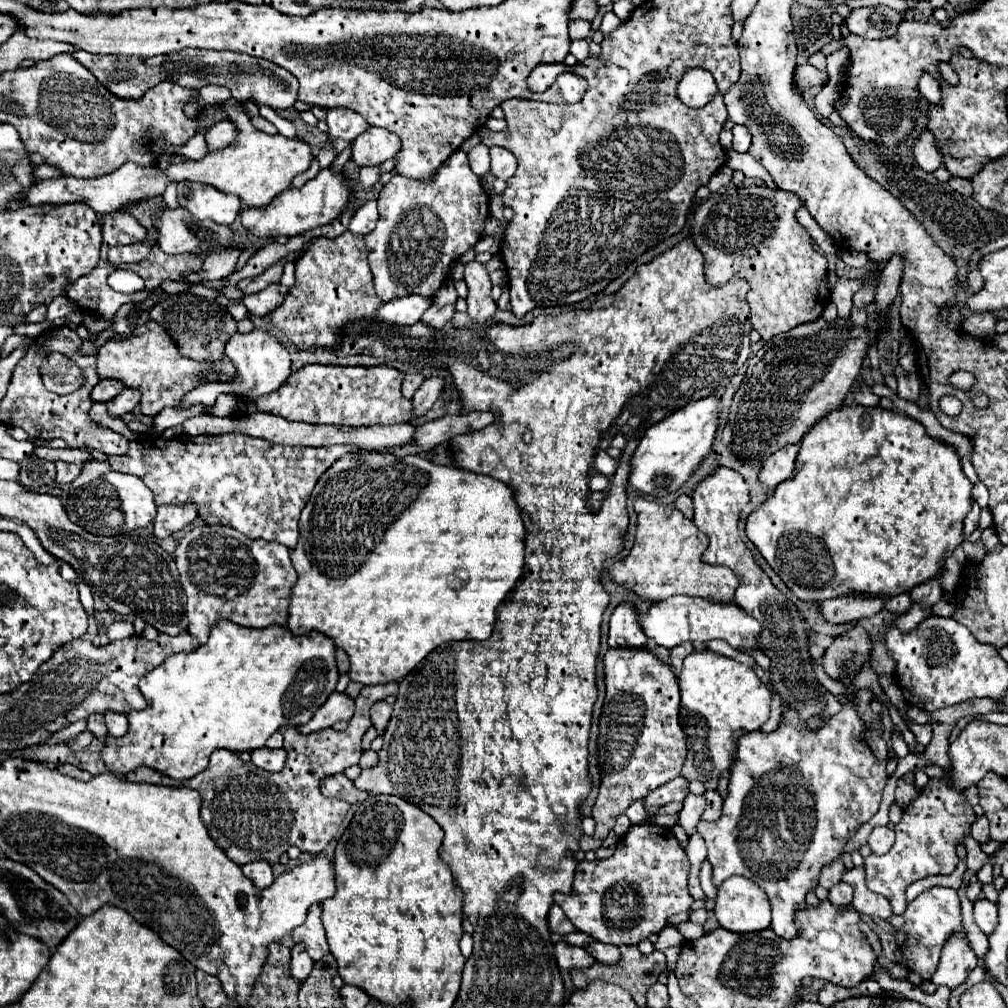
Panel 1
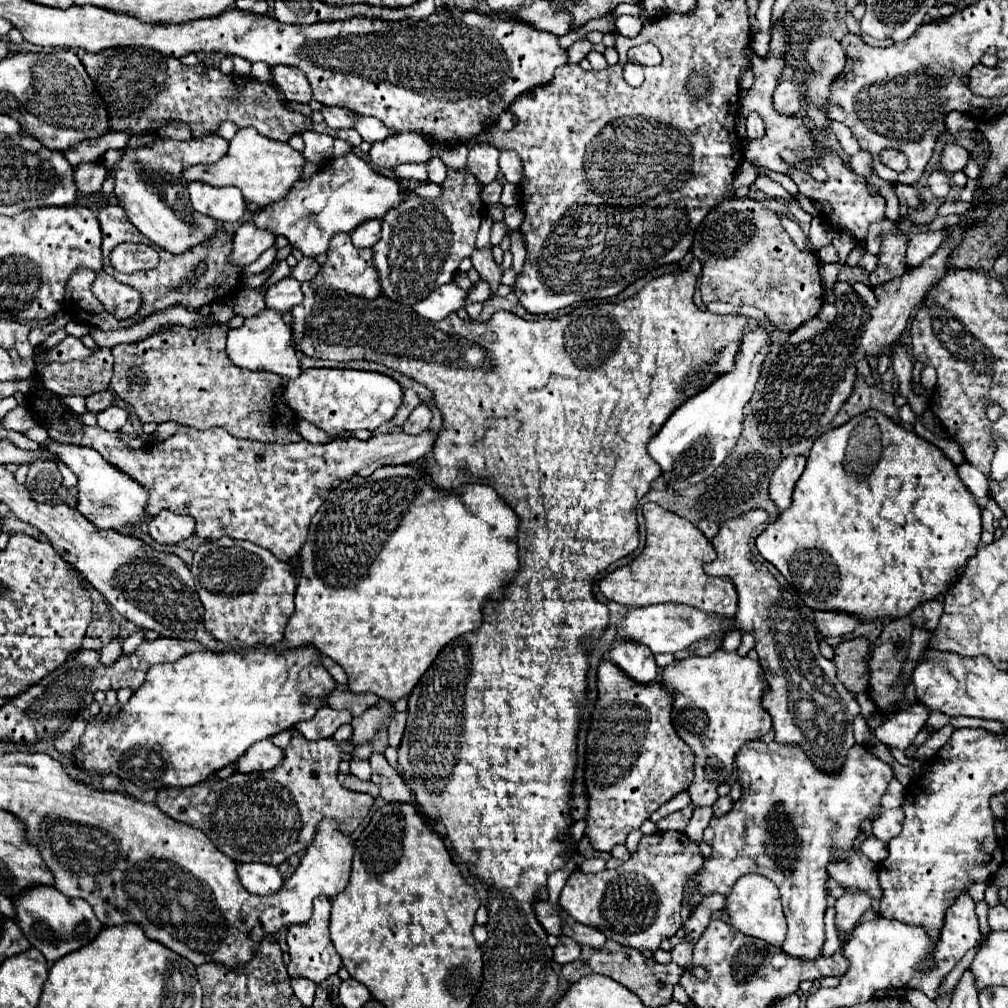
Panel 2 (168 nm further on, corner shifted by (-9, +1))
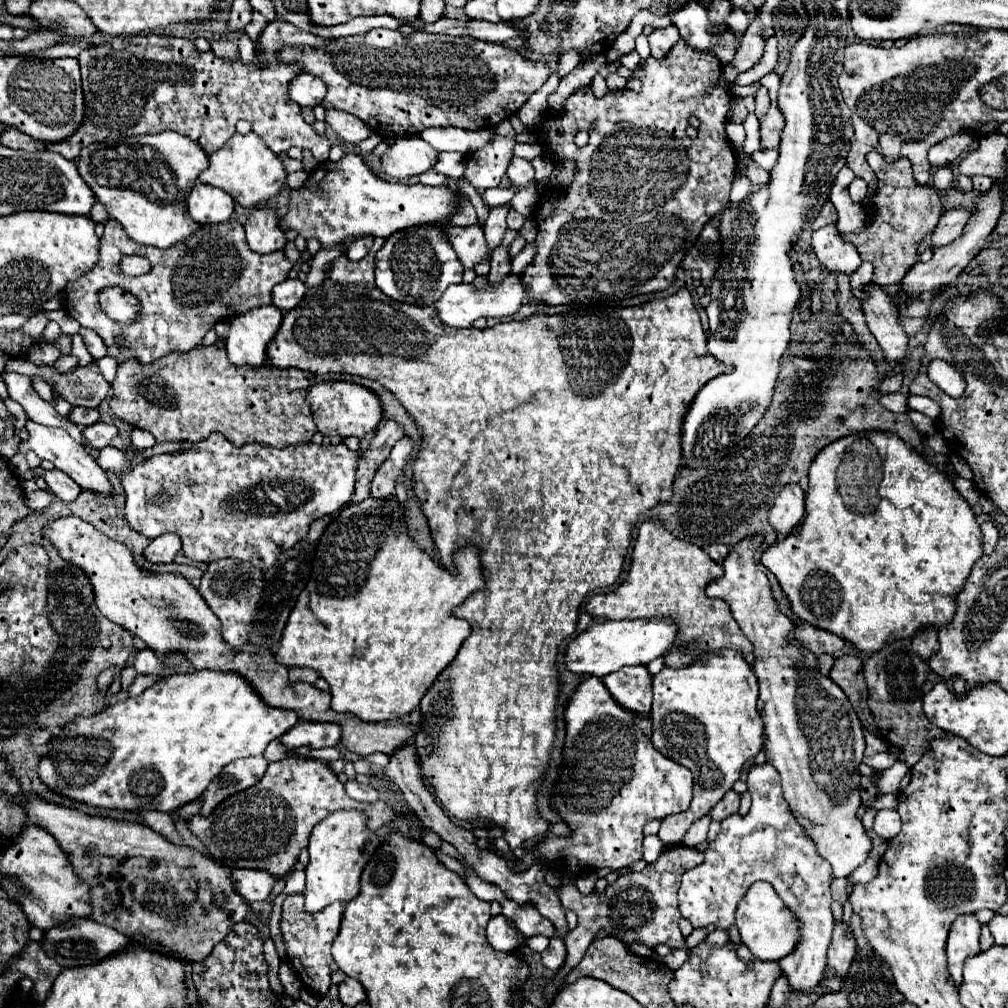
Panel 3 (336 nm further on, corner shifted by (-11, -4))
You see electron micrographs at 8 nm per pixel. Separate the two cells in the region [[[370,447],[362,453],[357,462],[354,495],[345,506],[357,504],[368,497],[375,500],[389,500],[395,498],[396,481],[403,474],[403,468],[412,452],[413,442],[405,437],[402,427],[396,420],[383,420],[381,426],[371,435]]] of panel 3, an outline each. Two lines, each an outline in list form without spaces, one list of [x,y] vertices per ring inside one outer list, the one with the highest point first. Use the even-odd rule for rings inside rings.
[[[383,420],[381,426],[371,435],[370,447],[362,453],[357,462],[354,495],[345,506],[357,504],[367,499],[370,494],[370,485],[378,472],[378,468],[390,455],[394,444],[405,437],[402,427],[396,420]]]
[[[408,436],[399,439],[386,461],[380,465],[370,485],[369,497],[375,500],[395,498],[396,481],[403,474],[403,468],[412,452],[412,439]]]

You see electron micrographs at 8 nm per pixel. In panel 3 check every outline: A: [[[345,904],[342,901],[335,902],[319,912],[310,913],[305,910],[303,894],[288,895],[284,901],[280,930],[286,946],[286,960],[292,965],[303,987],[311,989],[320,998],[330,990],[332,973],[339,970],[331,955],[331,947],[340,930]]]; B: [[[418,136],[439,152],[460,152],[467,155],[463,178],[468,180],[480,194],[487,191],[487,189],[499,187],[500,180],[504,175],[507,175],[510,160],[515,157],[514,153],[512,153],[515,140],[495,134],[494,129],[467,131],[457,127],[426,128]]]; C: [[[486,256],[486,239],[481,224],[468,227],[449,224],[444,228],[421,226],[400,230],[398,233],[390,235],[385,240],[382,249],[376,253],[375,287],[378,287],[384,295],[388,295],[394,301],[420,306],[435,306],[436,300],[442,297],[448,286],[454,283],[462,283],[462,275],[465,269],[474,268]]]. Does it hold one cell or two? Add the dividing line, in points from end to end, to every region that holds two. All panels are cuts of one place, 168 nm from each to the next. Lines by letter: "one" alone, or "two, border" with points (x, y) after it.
A: one
B: two, border (494, 133), (485, 144), (468, 157)
C: two, border (443, 228), (442, 233), (448, 239), (457, 259), (465, 268)

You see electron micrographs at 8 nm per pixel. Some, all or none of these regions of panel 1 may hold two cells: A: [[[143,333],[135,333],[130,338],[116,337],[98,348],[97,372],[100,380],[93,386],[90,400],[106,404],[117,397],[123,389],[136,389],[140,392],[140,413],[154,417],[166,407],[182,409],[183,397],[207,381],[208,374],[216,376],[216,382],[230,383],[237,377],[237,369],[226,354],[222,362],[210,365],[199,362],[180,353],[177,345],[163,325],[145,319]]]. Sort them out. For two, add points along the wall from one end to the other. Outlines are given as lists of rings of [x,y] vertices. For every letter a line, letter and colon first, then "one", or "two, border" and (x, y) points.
A: two, border (100, 379), (115, 379), (126, 387)

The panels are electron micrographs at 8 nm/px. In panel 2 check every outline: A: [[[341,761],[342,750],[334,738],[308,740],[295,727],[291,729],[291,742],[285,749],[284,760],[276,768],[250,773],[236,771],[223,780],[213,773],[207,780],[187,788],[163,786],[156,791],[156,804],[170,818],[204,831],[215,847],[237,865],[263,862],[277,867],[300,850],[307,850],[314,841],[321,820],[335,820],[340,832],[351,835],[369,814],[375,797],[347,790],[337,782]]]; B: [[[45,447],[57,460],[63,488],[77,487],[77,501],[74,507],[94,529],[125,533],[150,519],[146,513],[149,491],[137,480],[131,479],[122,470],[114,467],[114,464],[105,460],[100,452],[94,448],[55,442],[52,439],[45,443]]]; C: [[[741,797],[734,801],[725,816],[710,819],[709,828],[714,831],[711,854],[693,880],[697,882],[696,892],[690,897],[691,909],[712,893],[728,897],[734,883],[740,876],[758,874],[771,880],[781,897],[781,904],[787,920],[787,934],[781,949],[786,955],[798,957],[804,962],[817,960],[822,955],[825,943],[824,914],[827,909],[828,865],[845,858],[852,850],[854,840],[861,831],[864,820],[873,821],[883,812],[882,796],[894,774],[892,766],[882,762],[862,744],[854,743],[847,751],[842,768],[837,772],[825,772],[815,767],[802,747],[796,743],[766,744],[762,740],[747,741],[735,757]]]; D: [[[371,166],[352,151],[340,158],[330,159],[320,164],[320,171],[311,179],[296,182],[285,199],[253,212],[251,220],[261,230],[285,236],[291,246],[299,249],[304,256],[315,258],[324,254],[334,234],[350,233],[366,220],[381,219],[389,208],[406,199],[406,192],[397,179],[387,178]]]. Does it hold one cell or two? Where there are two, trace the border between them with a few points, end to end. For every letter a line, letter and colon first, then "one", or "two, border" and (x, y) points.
A: one
B: two, border (57, 461), (62, 461), (73, 473), (77, 479), (77, 486)
C: one
D: one

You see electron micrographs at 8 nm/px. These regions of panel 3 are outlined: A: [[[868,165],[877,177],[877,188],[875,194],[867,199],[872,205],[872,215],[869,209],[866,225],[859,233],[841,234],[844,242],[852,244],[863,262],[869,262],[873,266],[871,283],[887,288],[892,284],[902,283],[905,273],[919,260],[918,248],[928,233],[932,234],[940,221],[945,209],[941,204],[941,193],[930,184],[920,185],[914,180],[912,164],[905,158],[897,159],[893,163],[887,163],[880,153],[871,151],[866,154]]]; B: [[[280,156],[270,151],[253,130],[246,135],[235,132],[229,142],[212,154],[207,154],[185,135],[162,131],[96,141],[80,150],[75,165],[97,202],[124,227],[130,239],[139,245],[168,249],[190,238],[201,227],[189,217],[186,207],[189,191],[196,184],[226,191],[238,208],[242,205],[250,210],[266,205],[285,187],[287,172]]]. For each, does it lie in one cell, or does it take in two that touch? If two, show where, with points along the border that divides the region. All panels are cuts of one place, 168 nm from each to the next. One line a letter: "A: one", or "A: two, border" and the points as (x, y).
A: one
B: two, border (208, 154), (207, 166), (198, 175), (198, 182)

